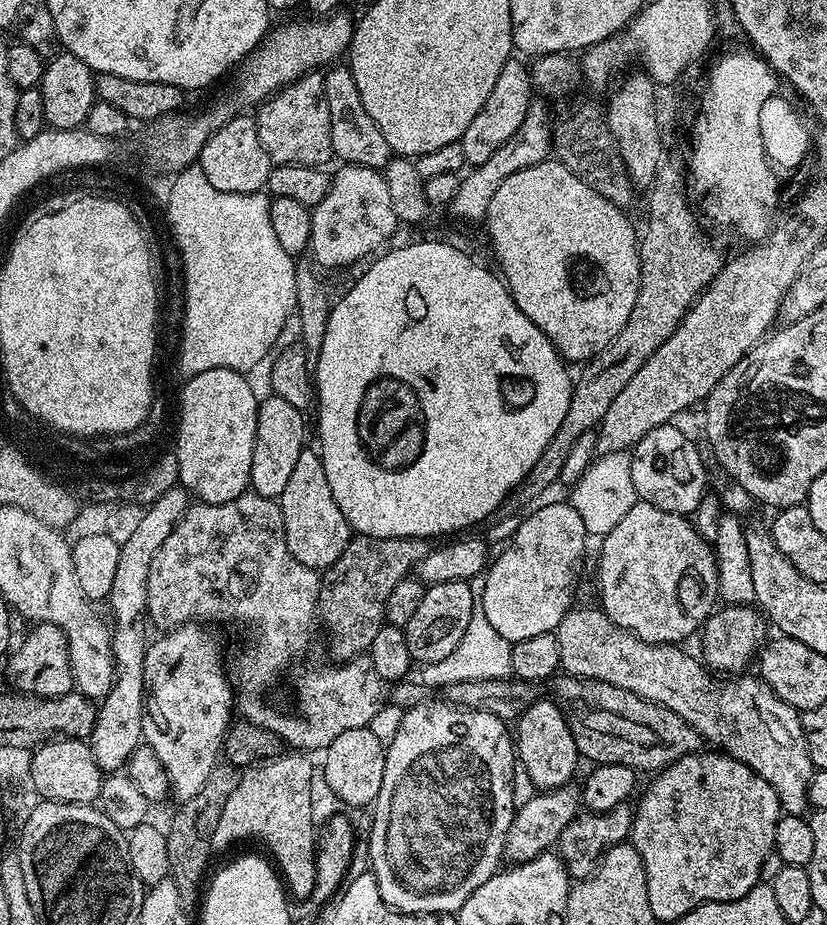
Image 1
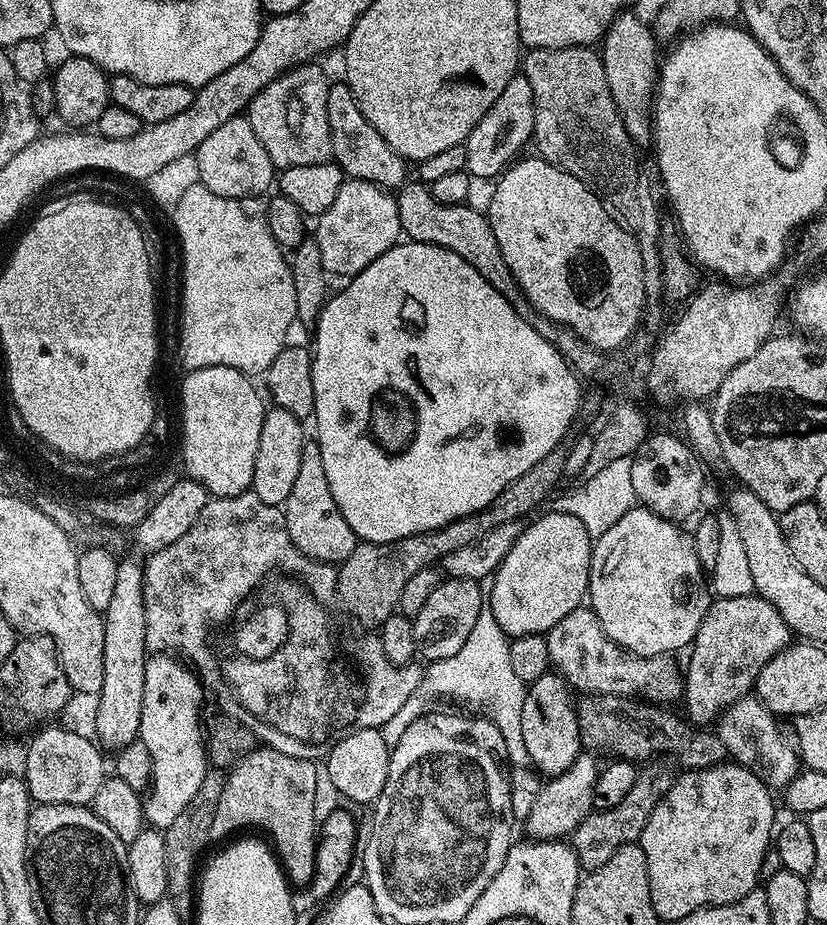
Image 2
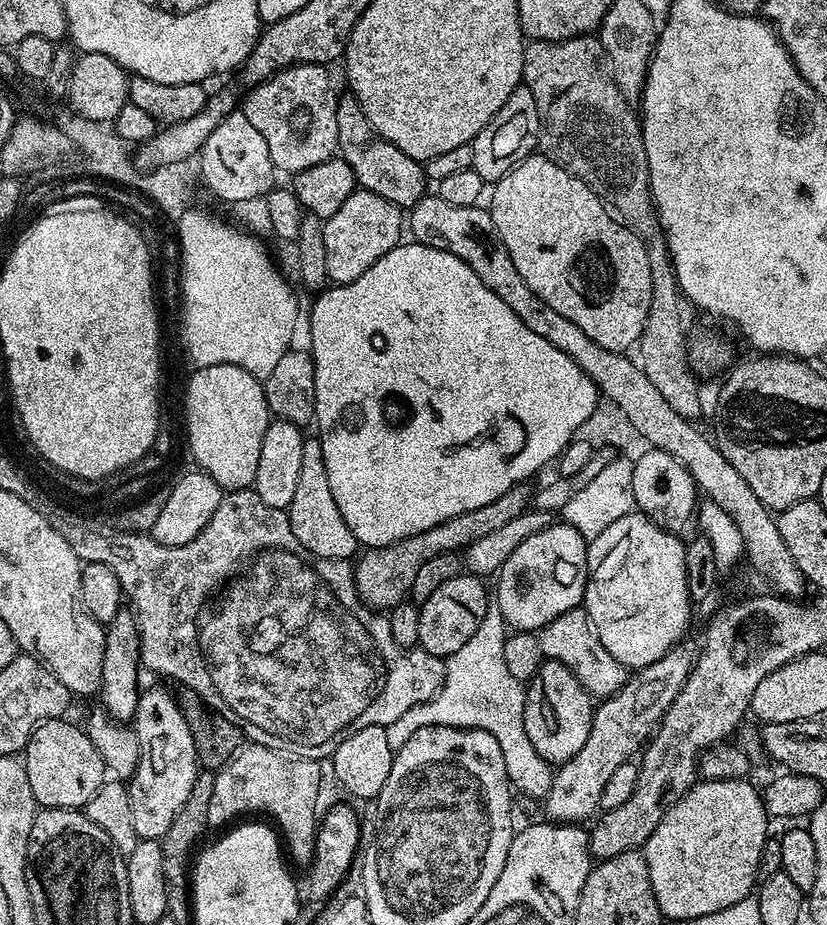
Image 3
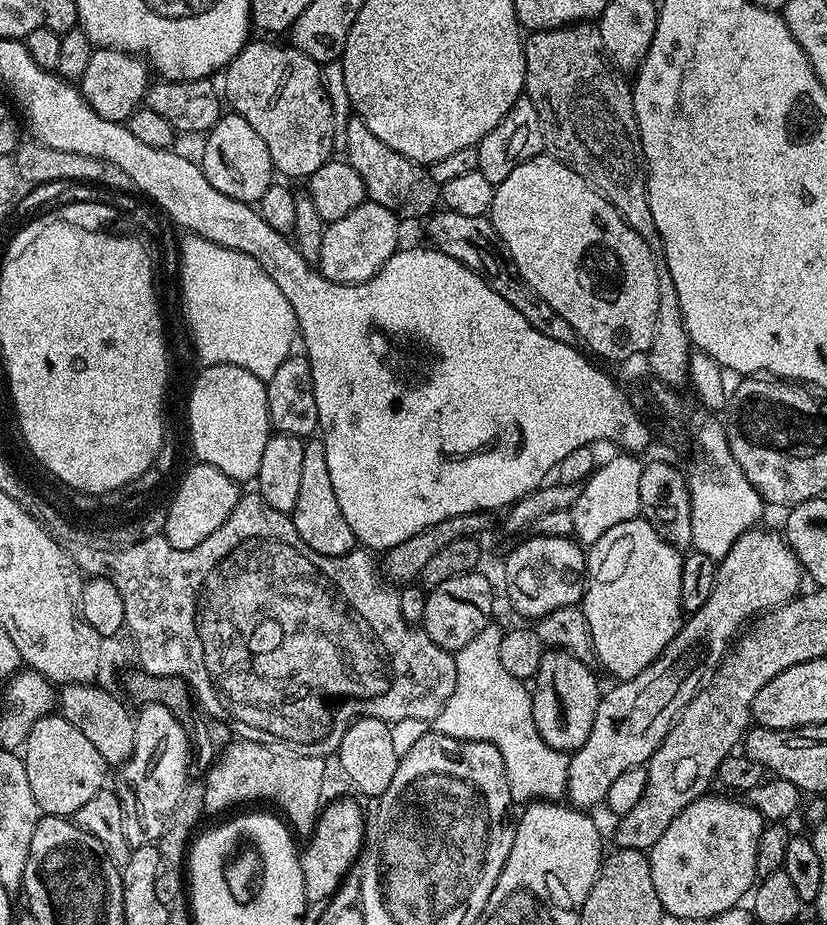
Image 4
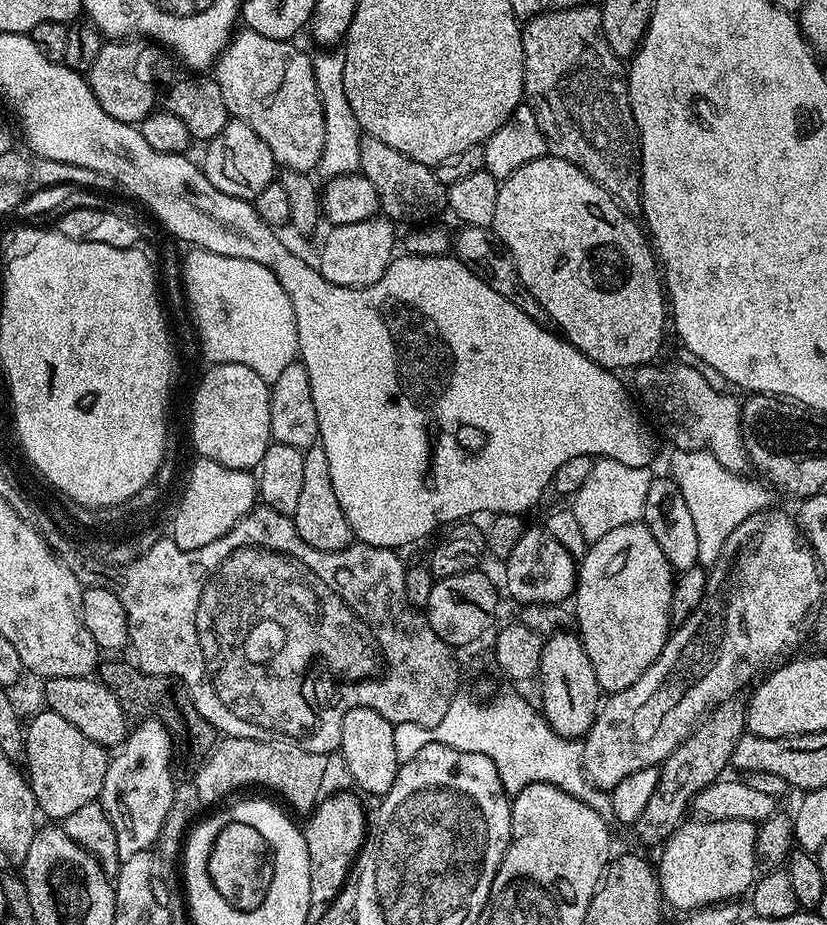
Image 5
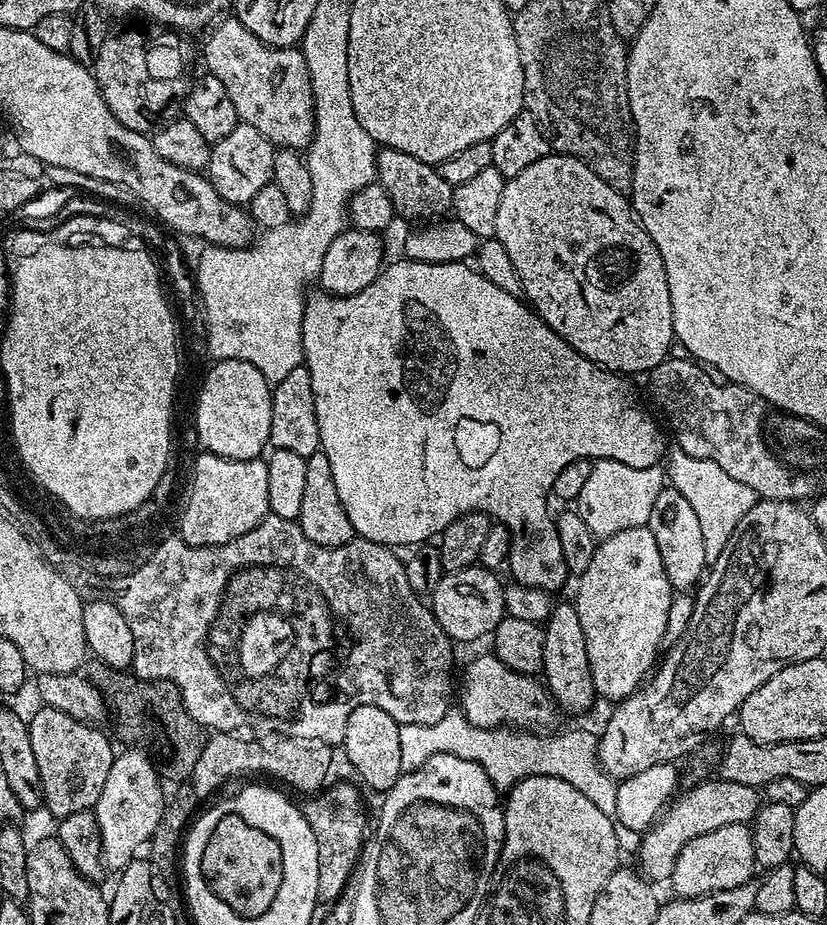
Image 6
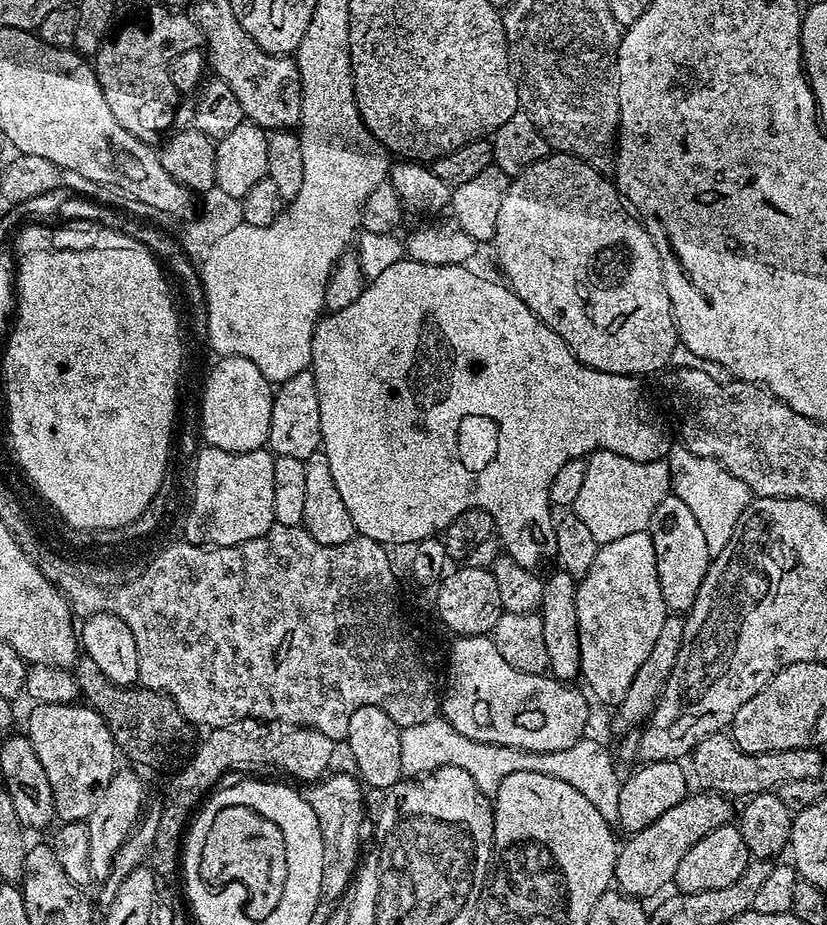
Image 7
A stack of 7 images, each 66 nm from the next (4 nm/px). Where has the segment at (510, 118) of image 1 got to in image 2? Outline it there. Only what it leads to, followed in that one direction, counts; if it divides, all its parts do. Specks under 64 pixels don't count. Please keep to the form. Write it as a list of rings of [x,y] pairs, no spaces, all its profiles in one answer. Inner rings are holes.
[[[517,74],[506,82],[506,90],[498,94],[494,106],[486,110],[482,122],[470,130],[463,146],[466,150],[466,171],[477,181],[499,177],[521,155],[524,143],[533,139],[534,130],[534,90],[526,82],[523,74]]]

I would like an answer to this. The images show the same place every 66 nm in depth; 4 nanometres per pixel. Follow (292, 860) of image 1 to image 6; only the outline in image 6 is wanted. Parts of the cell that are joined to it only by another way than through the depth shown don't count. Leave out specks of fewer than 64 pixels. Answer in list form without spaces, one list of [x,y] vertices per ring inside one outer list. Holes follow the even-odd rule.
[[[213,731],[201,743],[198,754],[198,762],[190,769],[190,787],[194,790],[197,801],[204,802],[207,796],[212,796],[227,780],[232,780],[235,776],[248,776],[251,772],[261,772],[264,776],[273,776],[281,785],[289,784],[296,792],[308,792],[315,794],[329,783],[328,771],[332,768],[333,745],[323,744],[321,740],[293,740],[291,738],[276,738],[273,744],[267,744],[264,740],[247,740],[247,735],[236,732]]]

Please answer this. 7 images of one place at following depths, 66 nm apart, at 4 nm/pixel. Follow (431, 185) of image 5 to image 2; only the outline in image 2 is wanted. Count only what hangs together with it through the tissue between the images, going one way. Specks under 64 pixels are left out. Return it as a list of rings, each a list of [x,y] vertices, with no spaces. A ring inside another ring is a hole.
[[[346,82],[339,83],[329,83],[326,98],[326,118],[330,118],[332,160],[344,172],[345,177],[365,180],[387,190],[403,188],[409,179],[409,165],[403,156],[396,154],[396,151],[390,146],[390,142],[386,142],[386,138],[382,138],[382,134],[378,134],[378,130],[374,130],[374,126],[370,126],[370,122],[358,106],[350,86]]]

